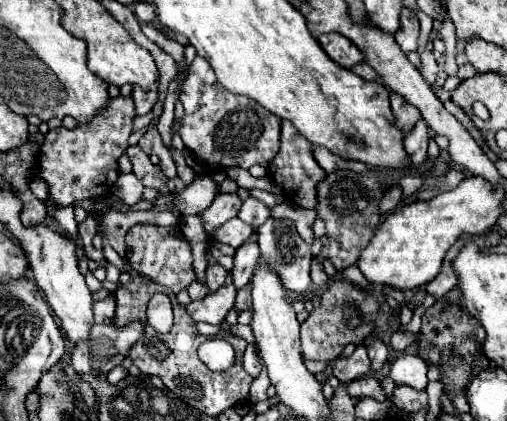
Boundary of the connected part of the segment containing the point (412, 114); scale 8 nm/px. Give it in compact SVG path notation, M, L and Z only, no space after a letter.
M390 93L390 105L392 105L392 113L396 117L396 125L402 127L404 133L408 133L414 127L414 123L418 119L422 119L420 111L414 105L406 103L402 97L398 97L398 93Z

